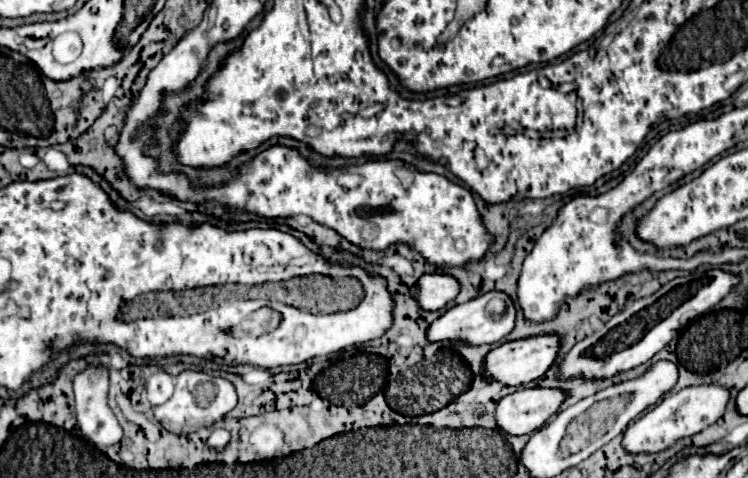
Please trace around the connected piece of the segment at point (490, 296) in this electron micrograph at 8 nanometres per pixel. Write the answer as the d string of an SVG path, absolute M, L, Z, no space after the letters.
M486 292L470 302L464 302L460 306L450 308L446 314L442 314L438 320L434 320L426 332L428 342L444 342L444 340L462 340L470 346L482 346L482 344L496 344L500 342L514 326L516 320L516 308L508 294L504 292Z

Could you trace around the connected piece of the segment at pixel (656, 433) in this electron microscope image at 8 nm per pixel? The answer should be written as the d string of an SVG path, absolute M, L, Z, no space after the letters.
M690 386L676 394L668 394L656 408L652 408L650 412L640 416L632 424L628 424L628 428L624 432L622 448L628 454L662 452L662 450L674 446L678 440L690 438L690 436L702 432L704 428L708 428L710 424L714 424L724 414L728 396L730 394L726 392L726 388L718 388L718 386Z

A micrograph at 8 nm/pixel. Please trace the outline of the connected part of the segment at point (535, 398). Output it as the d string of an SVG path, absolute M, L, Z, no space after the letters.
M518 390L496 404L494 418L498 428L508 436L532 434L560 408L564 398L566 396L560 390Z

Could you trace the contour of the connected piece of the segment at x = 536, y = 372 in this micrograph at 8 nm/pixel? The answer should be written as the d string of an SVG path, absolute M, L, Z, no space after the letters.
M536 336L530 340L506 342L486 354L484 364L482 364L482 376L488 382L498 382L502 386L518 388L518 386L524 386L524 384L544 376L544 372L552 366L556 352L558 352L558 336Z

